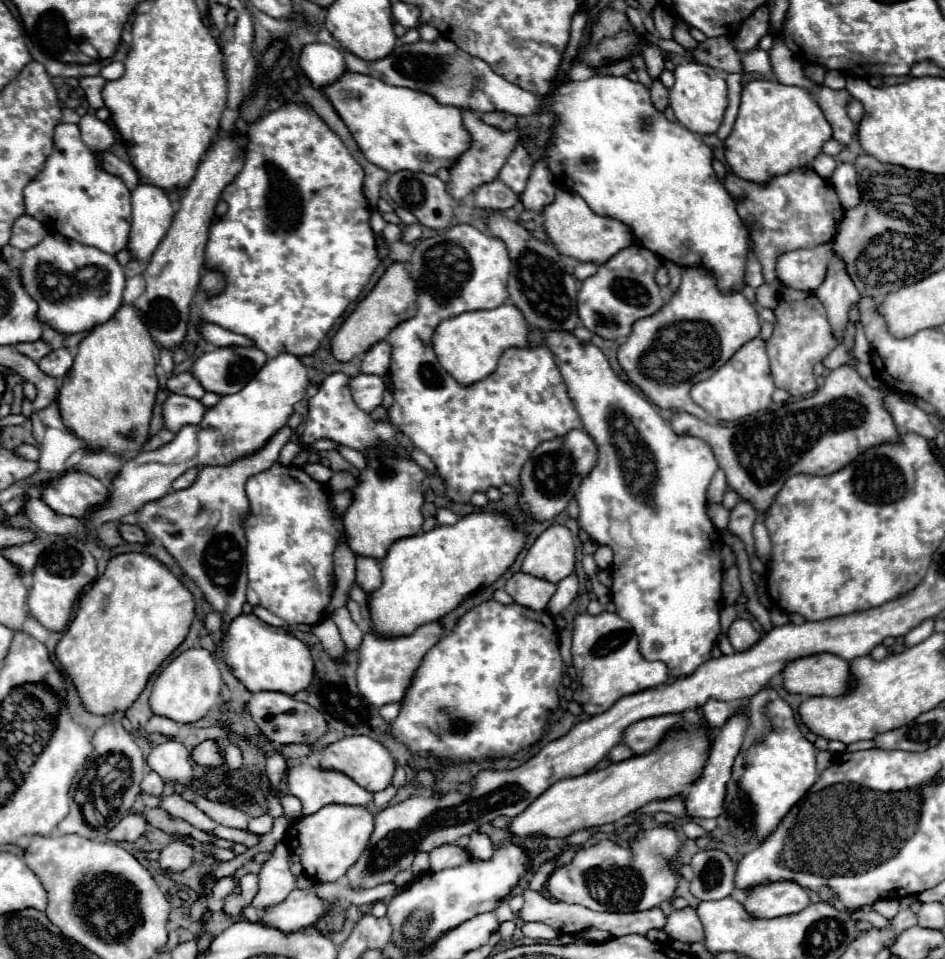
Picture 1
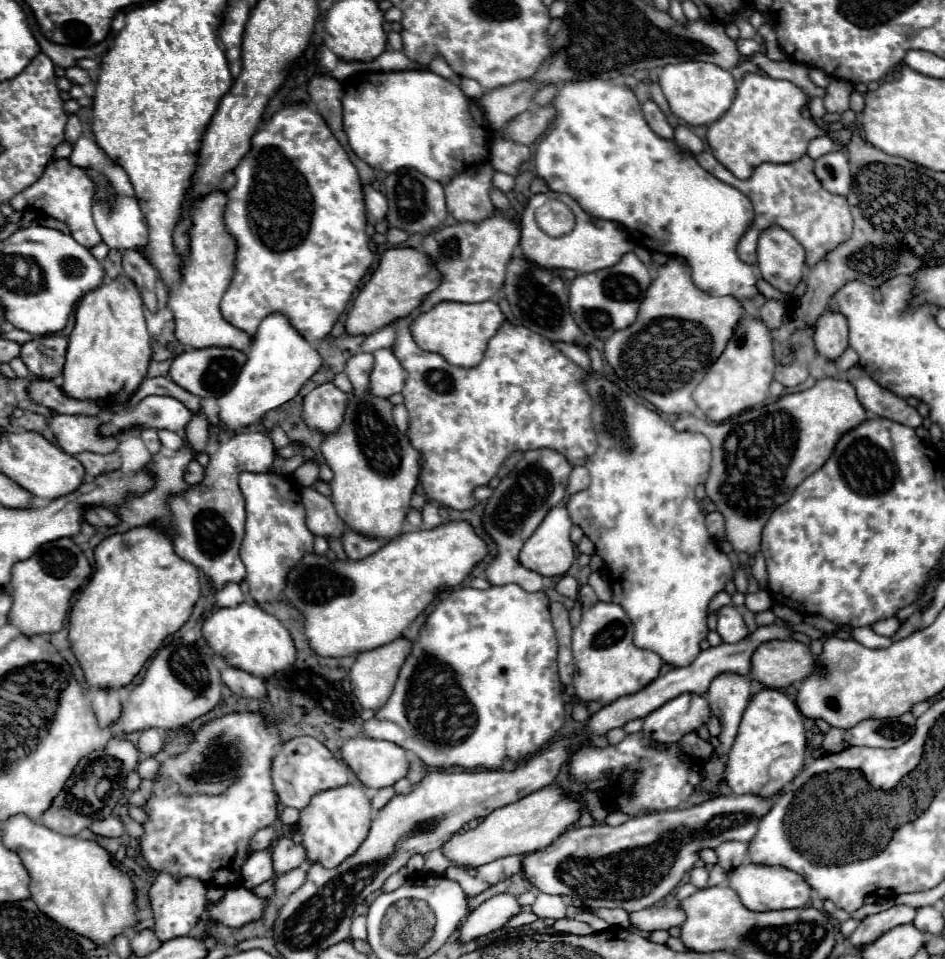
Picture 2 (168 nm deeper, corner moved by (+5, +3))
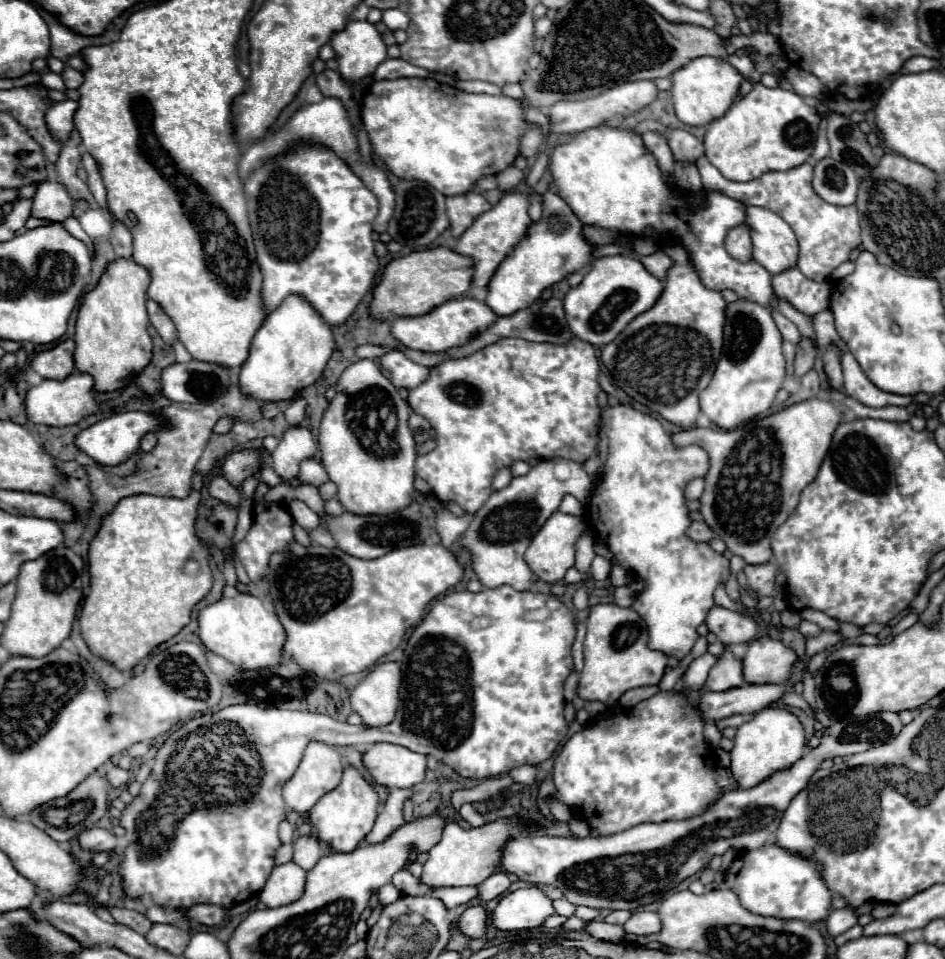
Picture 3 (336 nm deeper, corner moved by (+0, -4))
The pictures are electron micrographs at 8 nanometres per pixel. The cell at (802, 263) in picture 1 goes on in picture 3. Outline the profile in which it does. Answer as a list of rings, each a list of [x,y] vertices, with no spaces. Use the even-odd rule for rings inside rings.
[[[762,207],[746,209],[746,225],[752,233],[754,261],[772,275],[780,275],[798,263],[798,241],[794,231],[776,213]]]

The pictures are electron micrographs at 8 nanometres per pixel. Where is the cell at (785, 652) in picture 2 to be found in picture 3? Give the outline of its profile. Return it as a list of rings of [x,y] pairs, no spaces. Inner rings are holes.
[[[762,637],[750,643],[744,655],[744,681],[754,685],[786,683],[792,677],[798,655],[782,641]]]

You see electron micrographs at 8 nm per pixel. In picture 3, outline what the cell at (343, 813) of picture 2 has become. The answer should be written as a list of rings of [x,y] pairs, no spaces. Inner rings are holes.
[[[346,767],[342,783],[334,791],[326,793],[310,809],[308,819],[310,819],[310,825],[316,829],[316,837],[324,841],[330,851],[350,853],[372,831],[376,821],[376,811],[378,811],[378,795],[374,787],[368,781],[364,781],[364,777],[354,767]]]

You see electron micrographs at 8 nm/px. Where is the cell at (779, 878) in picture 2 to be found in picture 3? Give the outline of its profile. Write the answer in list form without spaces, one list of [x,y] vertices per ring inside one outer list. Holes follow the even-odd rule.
[[[776,845],[740,853],[740,857],[734,859],[730,869],[726,871],[724,883],[740,897],[740,903],[756,915],[778,919],[802,919],[812,923],[826,919],[830,913],[832,893],[822,881],[820,865],[810,859],[792,855]]]

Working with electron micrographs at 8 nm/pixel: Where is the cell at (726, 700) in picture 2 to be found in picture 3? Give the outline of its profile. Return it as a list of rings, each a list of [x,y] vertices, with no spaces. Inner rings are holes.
[[[726,651],[720,661],[712,667],[706,689],[708,691],[728,691],[730,687],[742,687],[746,681],[742,679],[742,663],[734,657],[732,651]]]

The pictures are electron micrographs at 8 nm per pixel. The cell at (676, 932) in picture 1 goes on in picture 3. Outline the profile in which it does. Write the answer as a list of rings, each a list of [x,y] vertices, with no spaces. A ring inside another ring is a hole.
[[[640,911],[640,913],[634,913],[626,921],[624,929],[626,929],[626,933],[634,933],[634,935],[654,935],[654,933],[662,931],[662,923],[656,913]]]

